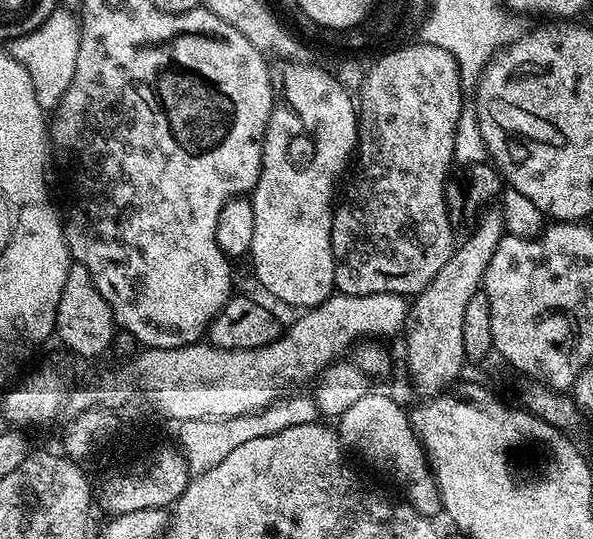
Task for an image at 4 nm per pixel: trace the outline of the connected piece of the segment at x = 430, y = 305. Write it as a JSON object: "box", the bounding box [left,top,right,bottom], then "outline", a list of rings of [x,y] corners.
{"box":[405,210,505,398],"outline":[[[495,210],[484,211],[474,225],[471,237],[467,241],[460,243],[455,252],[441,266],[441,271],[437,273],[437,278],[425,286],[425,290],[419,293],[410,301],[407,309],[407,322],[405,325],[405,337],[407,336],[407,368],[411,371],[411,380],[415,383],[415,388],[427,398],[434,397],[436,394],[452,387],[460,379],[459,371],[465,365],[463,354],[463,335],[461,326],[465,323],[465,305],[469,303],[469,298],[477,294],[483,287],[483,275],[489,266],[489,258],[493,258],[493,250],[502,242],[505,229],[503,225],[502,211]]]}

